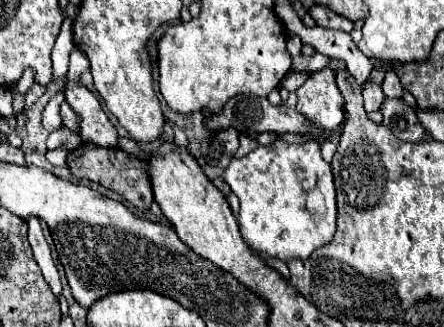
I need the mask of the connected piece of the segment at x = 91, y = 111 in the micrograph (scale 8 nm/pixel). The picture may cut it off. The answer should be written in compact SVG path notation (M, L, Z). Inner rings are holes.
M72 50L66 102L80 116L80 136L84 142L92 142L96 146L116 146L118 132L114 124L108 120L106 112L102 112L98 98L80 82L80 74L86 70L90 70L88 58L80 50Z

